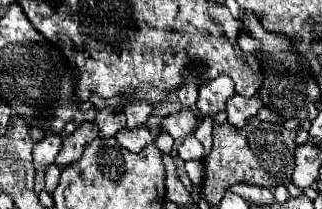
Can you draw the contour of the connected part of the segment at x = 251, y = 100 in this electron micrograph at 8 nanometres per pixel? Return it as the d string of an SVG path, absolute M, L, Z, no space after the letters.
M234 95L226 103L226 115L228 115L226 121L230 125L242 129L252 117L256 117L260 107L264 107L260 97L240 97L240 95Z

